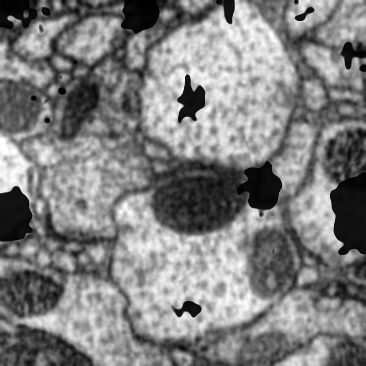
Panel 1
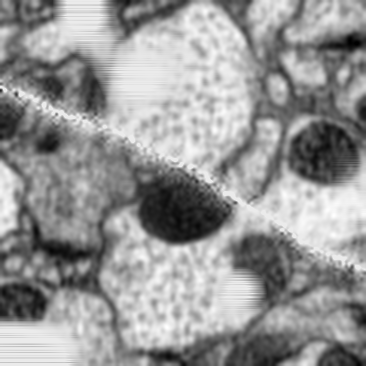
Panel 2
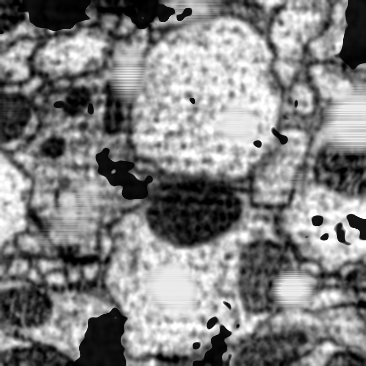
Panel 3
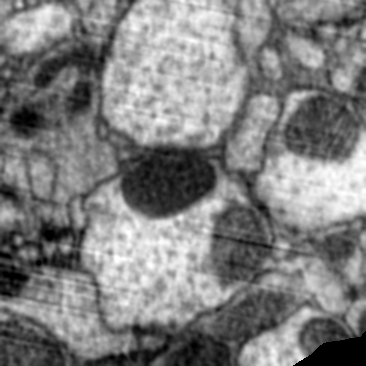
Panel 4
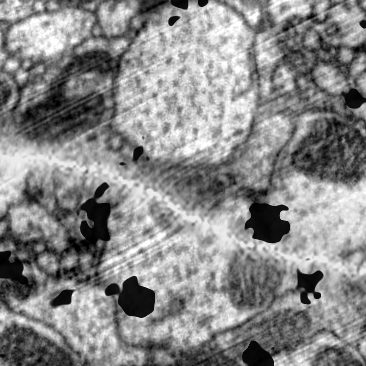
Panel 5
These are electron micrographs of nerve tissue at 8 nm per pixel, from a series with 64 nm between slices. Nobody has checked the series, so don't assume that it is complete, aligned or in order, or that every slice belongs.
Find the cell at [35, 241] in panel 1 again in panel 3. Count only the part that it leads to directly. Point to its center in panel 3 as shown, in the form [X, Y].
[18, 265]

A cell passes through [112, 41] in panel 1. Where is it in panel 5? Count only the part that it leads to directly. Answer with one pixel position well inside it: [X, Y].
[47, 37]

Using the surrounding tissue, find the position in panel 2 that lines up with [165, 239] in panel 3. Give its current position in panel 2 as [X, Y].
[157, 237]

